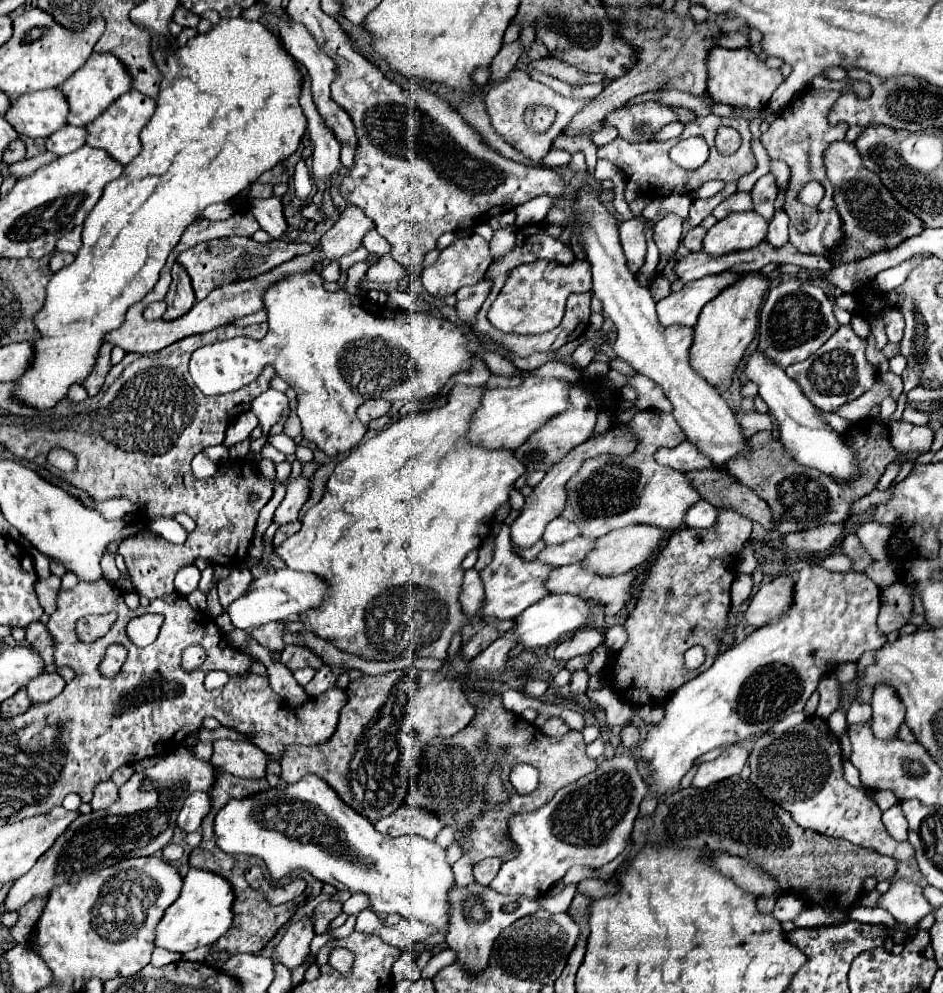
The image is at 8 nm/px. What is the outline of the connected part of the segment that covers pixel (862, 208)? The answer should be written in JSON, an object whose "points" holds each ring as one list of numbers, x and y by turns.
{"points":[[847,141,831,143,829,149,825,151,825,167,827,167,827,177,835,189,835,209,843,221,841,231,845,235,839,243,841,247,837,247,837,251,831,251,827,255,833,267,845,263,857,263,873,253,893,249,905,239,921,235,925,231,923,221,915,217,909,209,901,207,893,199,889,189,877,179,877,175,865,169,855,145]]}

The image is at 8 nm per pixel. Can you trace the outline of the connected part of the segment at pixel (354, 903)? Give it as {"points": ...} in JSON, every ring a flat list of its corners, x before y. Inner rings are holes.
{"points":[[357,893,357,895,351,895,351,897,343,903,343,913,347,913,347,915,357,915,361,909,367,909,367,907,369,907,369,899,367,899,365,895]]}

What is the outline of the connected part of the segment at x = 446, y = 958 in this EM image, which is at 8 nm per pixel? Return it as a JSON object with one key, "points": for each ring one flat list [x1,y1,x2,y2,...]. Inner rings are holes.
{"points":[[445,949,445,951,441,951,441,953,433,955,433,957,431,957,431,961,425,965,425,969,421,971,421,977,433,977,439,969,443,969,443,967,451,965,455,959,457,959,457,955,455,955,451,949]]}

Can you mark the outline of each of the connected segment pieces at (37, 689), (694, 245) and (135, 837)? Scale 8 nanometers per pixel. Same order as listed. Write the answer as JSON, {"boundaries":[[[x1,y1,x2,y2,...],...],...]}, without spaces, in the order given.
{"boundaries":[[[41,673,27,685,27,695,31,703,47,703,55,699,65,689,65,681,57,673]],[[693,227,689,229,689,233,685,235,683,239,683,245,689,249,689,251,699,251,703,247,703,239,705,239,705,229,703,227]],[[183,745,167,755,159,755,155,765,135,773,119,789,119,801,113,807,77,817,55,841,55,845,45,851,23,877,13,881,5,899,5,909,19,911,33,897,49,895,57,885,75,883,81,877,97,873,103,867,117,865,125,859,155,855,173,839,175,821,185,797,193,791,209,791,215,779,217,767,211,761,195,759]]]}

